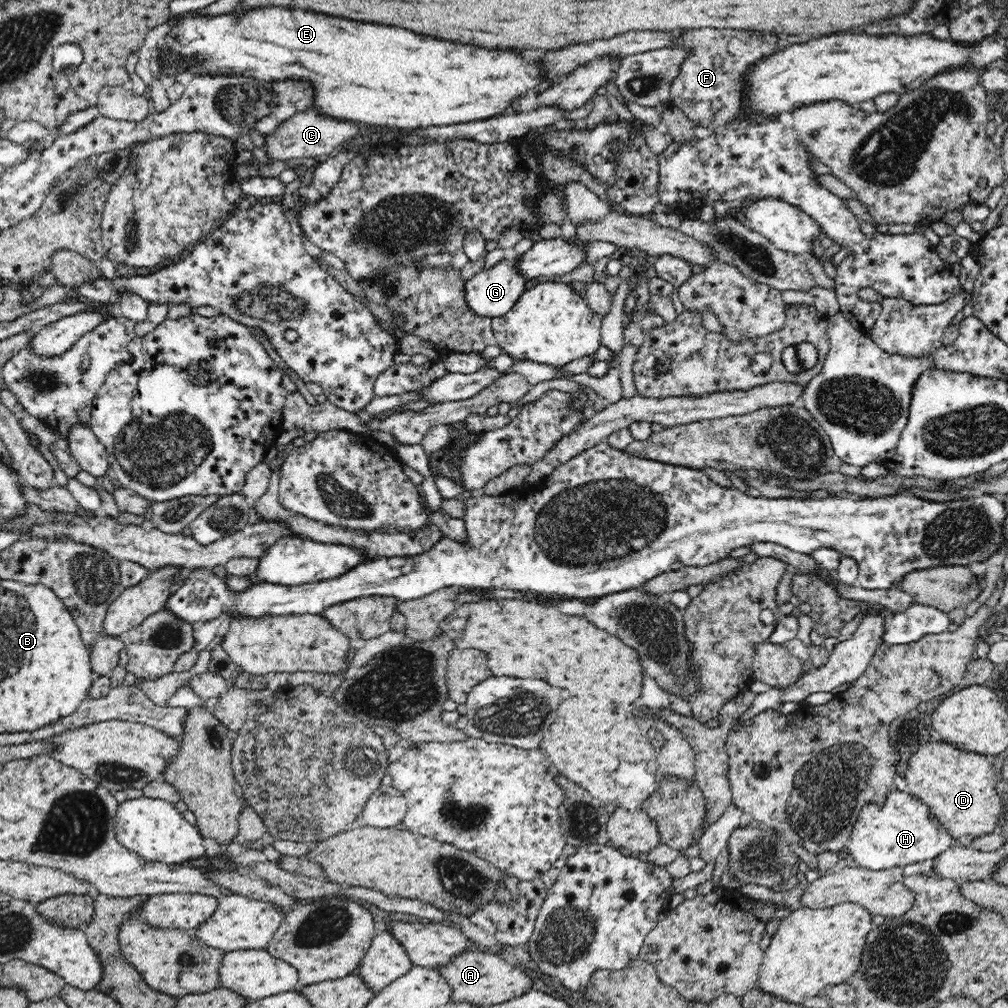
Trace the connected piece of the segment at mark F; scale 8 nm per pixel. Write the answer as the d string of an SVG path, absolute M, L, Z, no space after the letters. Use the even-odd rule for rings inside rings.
M720 28L688 29L682 32L676 46L691 50L691 55L683 62L678 76L672 81L669 102L693 120L696 126L704 126L715 132L726 126L737 124L757 124L756 119L744 120L742 111L742 88L746 70L760 58L774 54L778 38L774 34L760 32L726 32Z

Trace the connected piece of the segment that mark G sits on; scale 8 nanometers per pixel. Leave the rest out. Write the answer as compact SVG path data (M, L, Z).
M503 259L464 284L464 299L479 317L504 316L521 298L527 280L517 274L514 260Z

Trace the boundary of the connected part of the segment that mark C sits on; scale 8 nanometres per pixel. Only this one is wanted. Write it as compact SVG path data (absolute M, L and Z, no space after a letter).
M316 109L295 114L285 120L274 132L274 138L268 138L261 146L266 146L266 152L270 158L276 161L289 161L291 158L315 158L323 159L332 156L336 149L342 147L348 140L356 137L360 131L360 123L350 120L340 120L332 116L326 116Z

